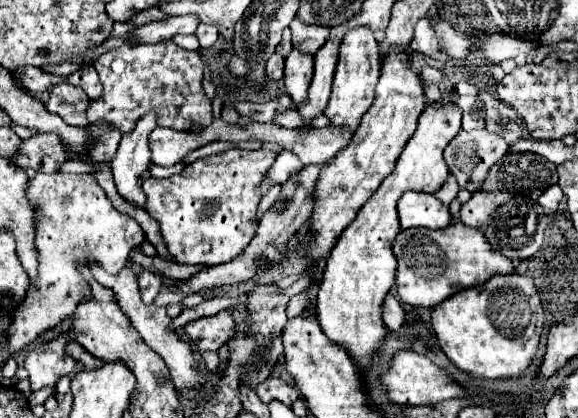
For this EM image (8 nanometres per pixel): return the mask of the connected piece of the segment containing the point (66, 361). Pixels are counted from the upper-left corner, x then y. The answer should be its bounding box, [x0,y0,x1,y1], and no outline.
[25,335,77,391]

